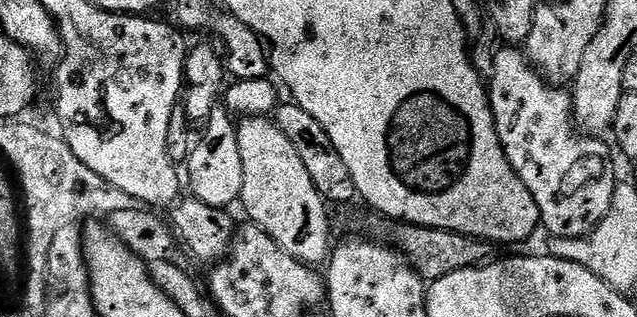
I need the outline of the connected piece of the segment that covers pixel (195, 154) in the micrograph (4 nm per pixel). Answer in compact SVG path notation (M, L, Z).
M218 102L206 120L205 129L205 136L194 148L187 162L190 193L210 207L226 209L240 199L241 188L244 187L238 127L226 105Z

